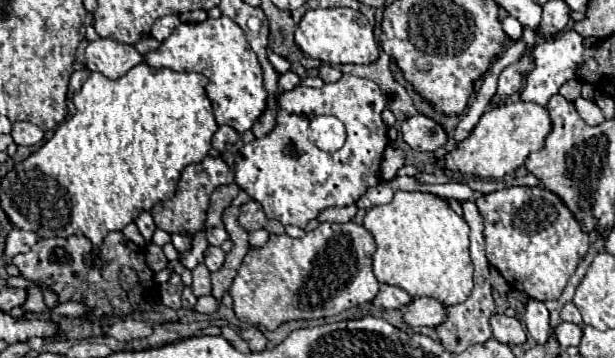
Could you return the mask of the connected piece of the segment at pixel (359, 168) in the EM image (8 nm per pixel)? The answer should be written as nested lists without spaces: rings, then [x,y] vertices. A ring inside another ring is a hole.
[[[343,75],[335,83],[325,83],[321,89],[313,87],[295,87],[291,91],[285,91],[279,97],[279,113],[277,113],[277,125],[271,135],[263,139],[253,139],[241,147],[241,151],[235,157],[235,183],[247,191],[255,201],[263,205],[263,211],[269,219],[277,219],[283,225],[297,225],[305,229],[305,225],[327,207],[347,207],[357,203],[361,195],[365,195],[367,189],[375,187],[379,183],[379,163],[381,155],[389,143],[387,139],[387,127],[381,119],[383,109],[387,109],[389,99],[381,93],[381,87],[371,79],[361,79],[353,75]],[[317,115],[333,115],[337,117],[345,129],[347,129],[347,141],[345,145],[335,153],[321,151],[311,133],[309,133],[309,121]]]

